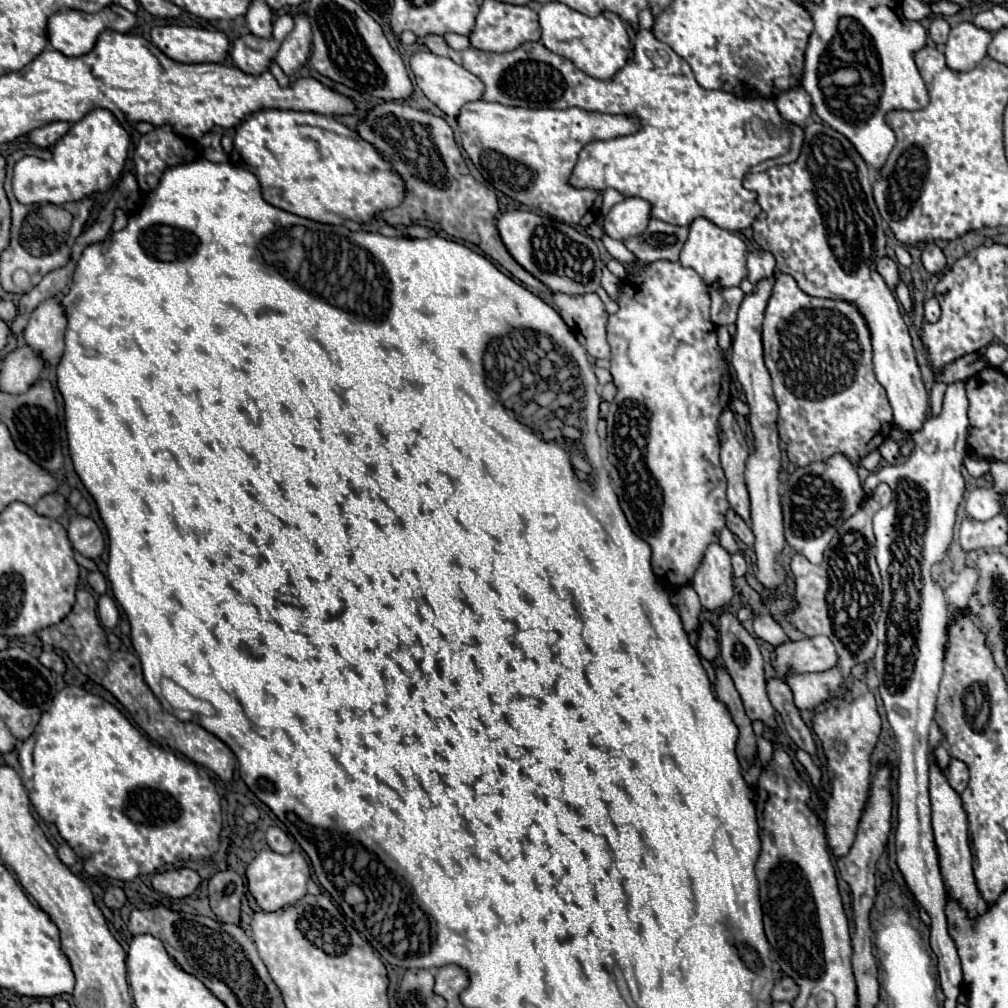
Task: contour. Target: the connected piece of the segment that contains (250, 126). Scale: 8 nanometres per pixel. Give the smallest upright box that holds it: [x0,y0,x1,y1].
[233,109,405,225]

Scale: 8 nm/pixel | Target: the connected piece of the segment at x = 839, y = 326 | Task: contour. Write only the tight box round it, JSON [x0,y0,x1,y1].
[763,273,893,467]

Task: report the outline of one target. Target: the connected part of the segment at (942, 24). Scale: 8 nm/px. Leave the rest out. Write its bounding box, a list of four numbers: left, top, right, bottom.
[929,17,949,45]

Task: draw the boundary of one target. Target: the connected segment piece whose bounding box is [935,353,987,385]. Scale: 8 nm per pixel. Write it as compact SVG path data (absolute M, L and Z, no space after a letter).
M971 353L971 355L959 357L957 361L945 365L943 369L935 371L935 381L943 381L947 385L951 385L955 381L965 381L965 379L973 377L977 371L981 371L983 367L987 367L987 361L981 355Z

